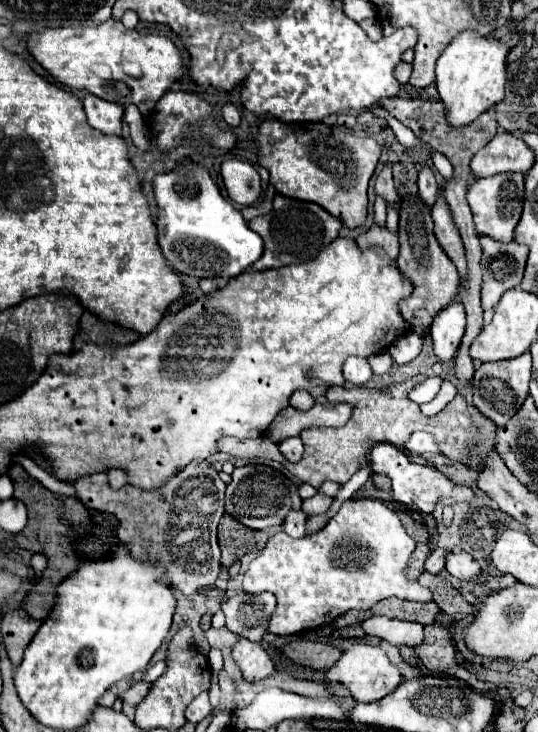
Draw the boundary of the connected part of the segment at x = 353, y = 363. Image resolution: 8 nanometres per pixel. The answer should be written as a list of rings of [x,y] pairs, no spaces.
[[[348,356],[342,366],[342,372],[344,372],[344,380],[354,386],[364,386],[372,378],[370,362],[368,358],[362,356]]]

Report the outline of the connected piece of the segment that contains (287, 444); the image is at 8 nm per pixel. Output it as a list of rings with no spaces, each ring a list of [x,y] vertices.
[[[296,436],[296,438],[288,438],[288,440],[280,442],[278,446],[280,446],[280,452],[286,456],[286,460],[290,460],[290,462],[298,462],[300,456],[302,456],[302,452],[304,452],[300,436]]]

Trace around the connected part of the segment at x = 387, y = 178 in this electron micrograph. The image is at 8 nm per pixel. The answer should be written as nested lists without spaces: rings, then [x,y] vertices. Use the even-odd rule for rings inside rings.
[[[386,164],[382,168],[382,172],[378,174],[376,178],[376,192],[386,200],[386,202],[392,202],[396,208],[398,208],[398,194],[394,190],[394,184],[392,184],[392,166]]]

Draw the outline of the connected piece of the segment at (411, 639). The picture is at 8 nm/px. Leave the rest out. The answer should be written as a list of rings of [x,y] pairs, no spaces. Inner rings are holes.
[[[372,616],[362,622],[362,628],[366,634],[378,636],[382,640],[388,640],[394,646],[414,646],[422,640],[422,624],[418,622],[406,622],[406,620],[392,620],[388,616]]]

